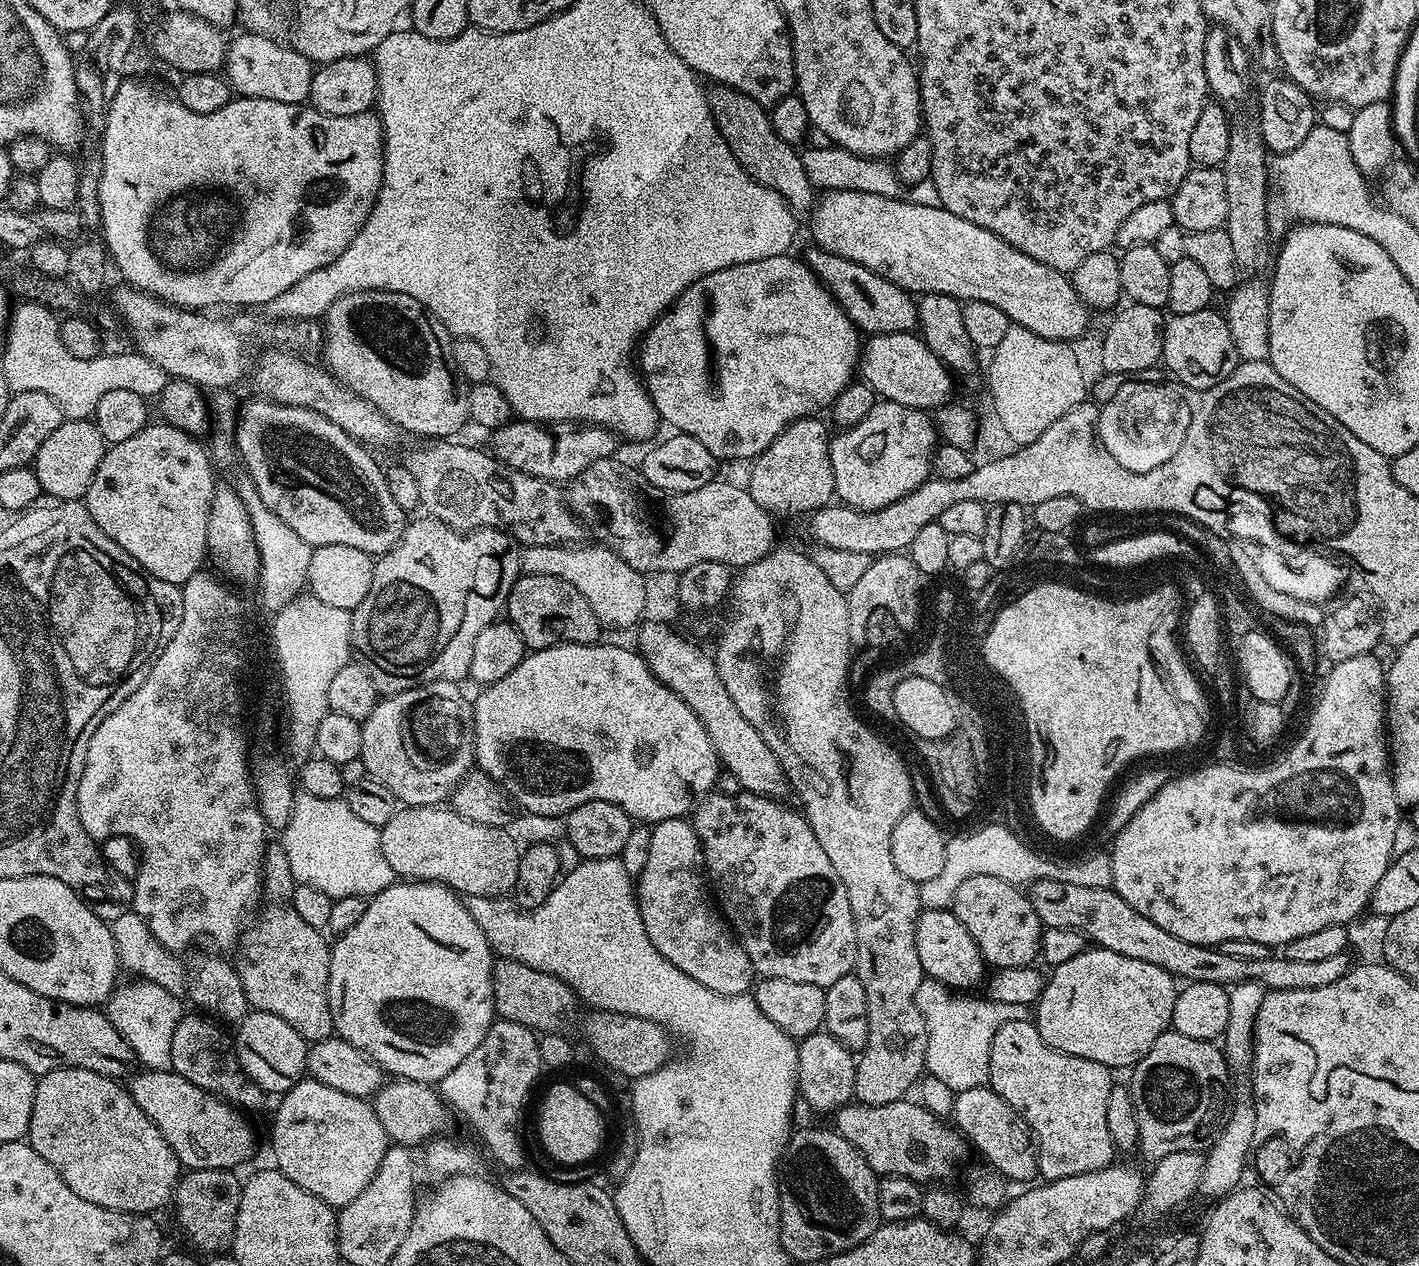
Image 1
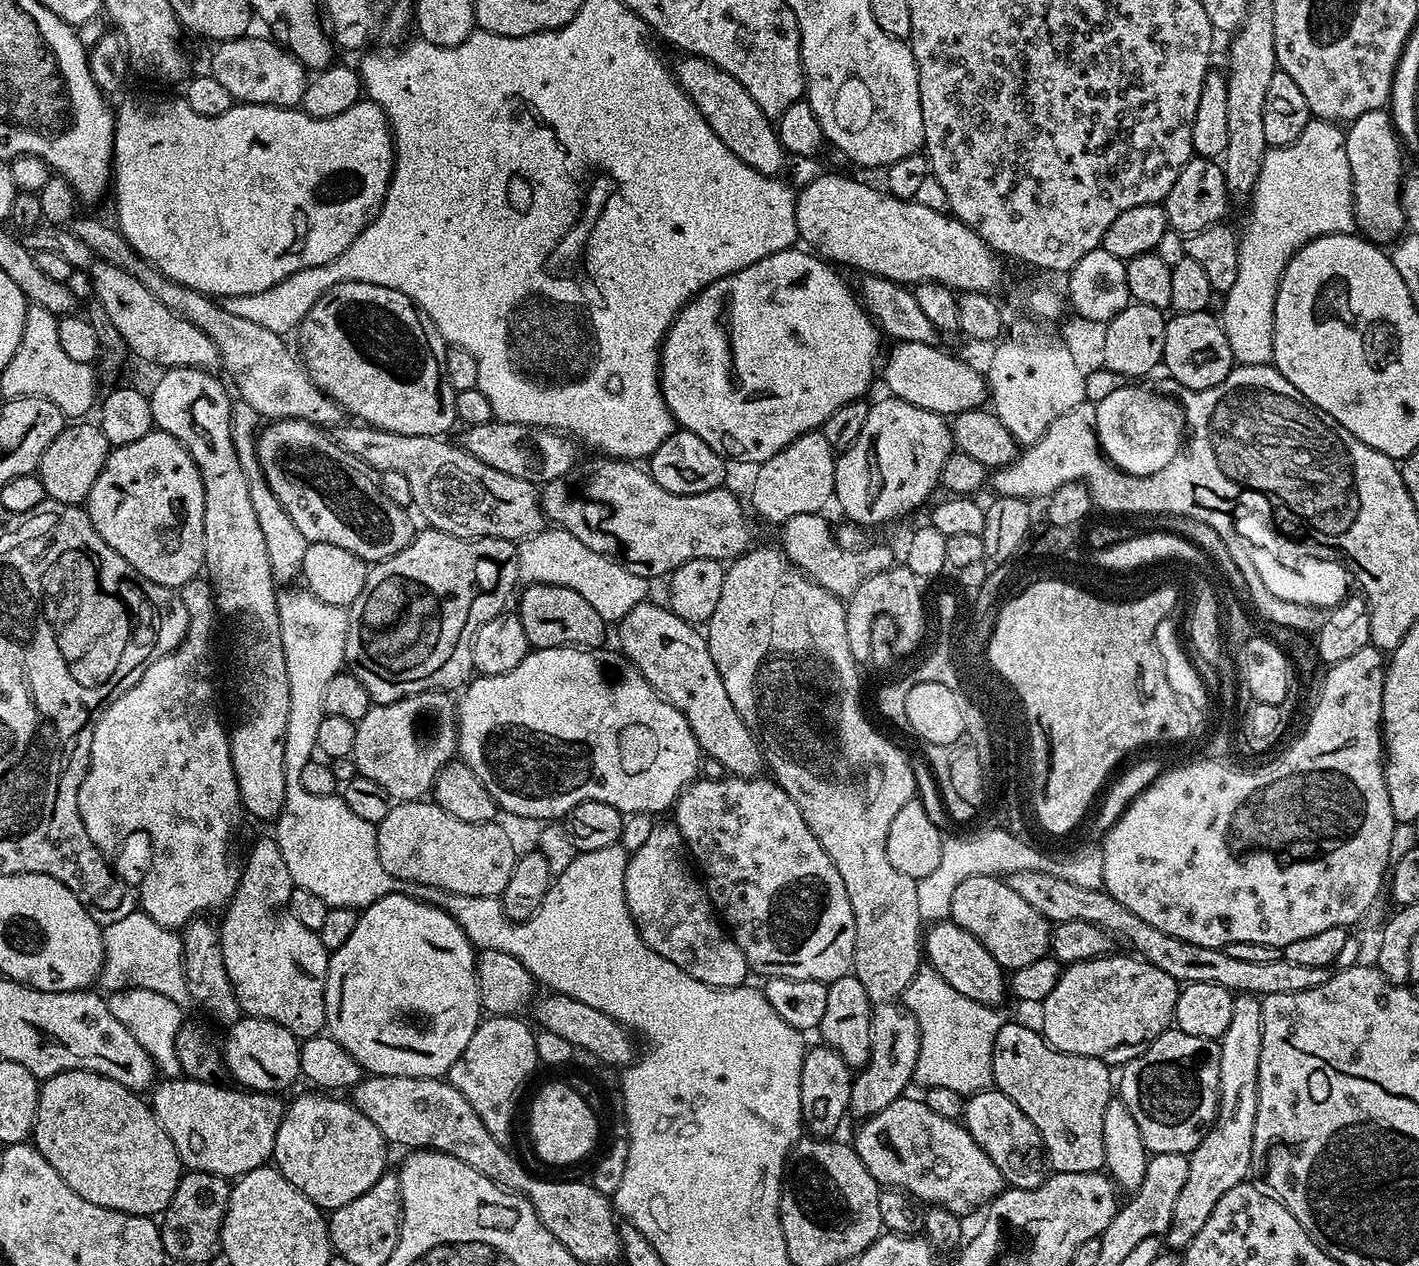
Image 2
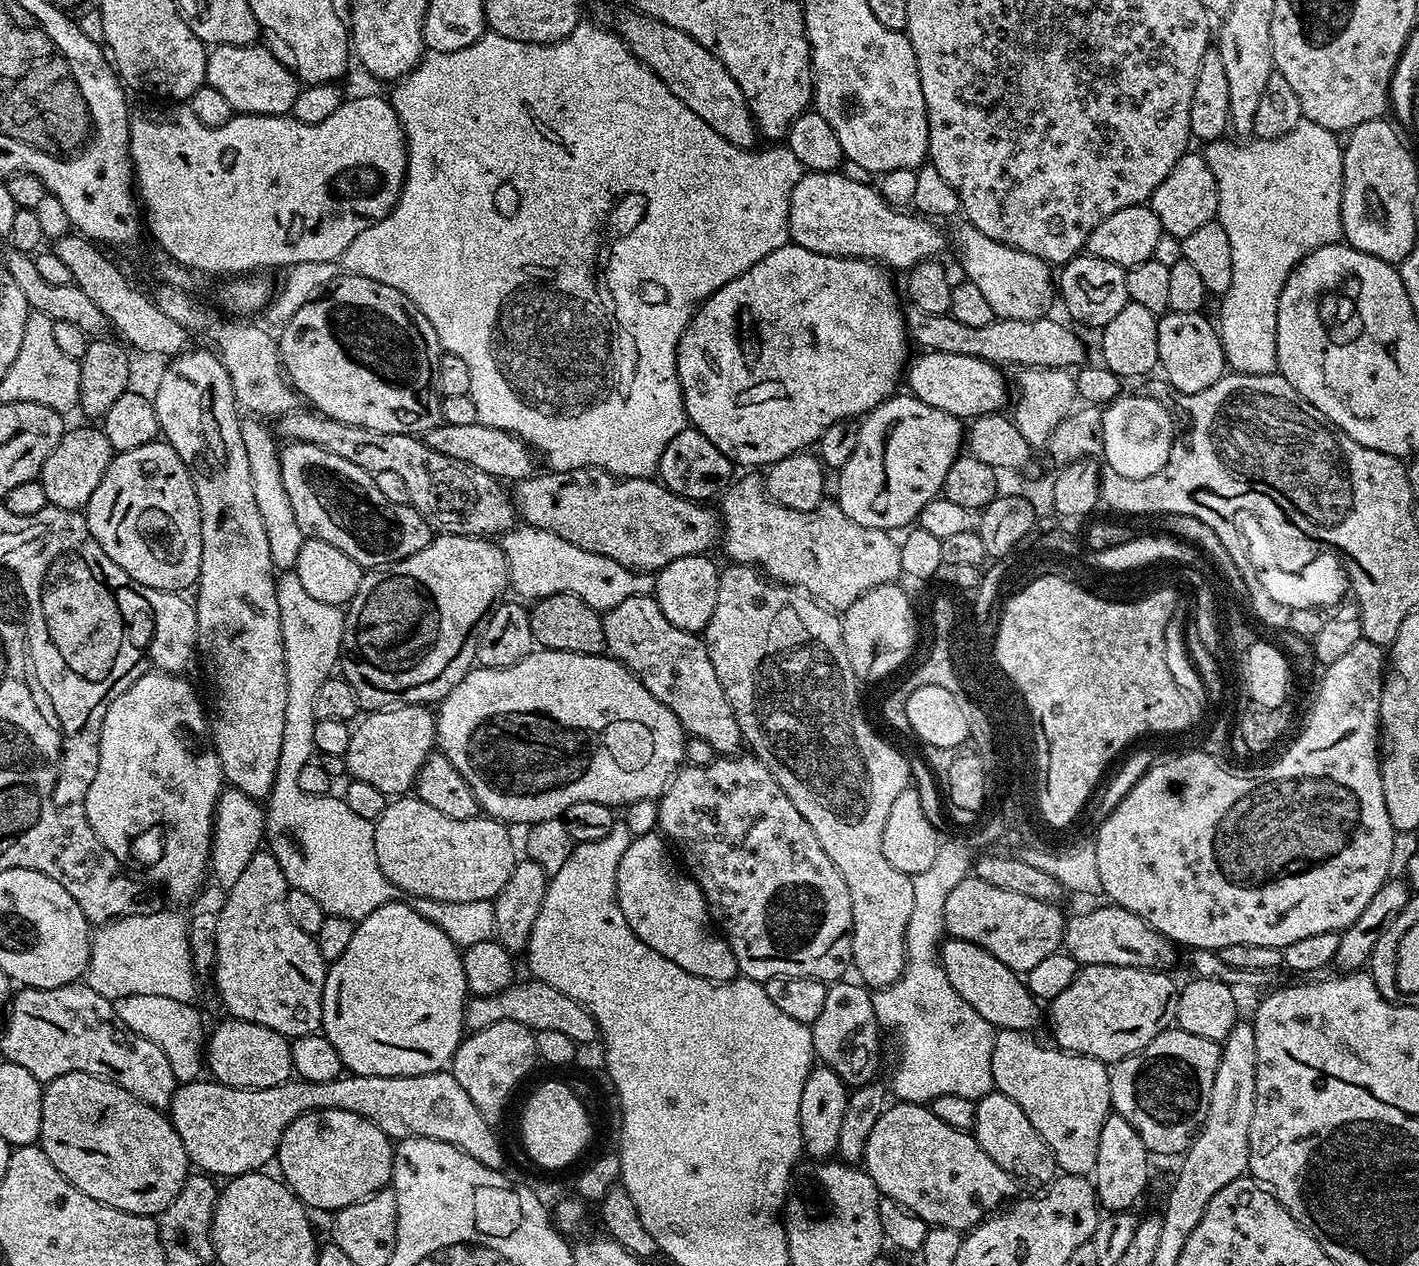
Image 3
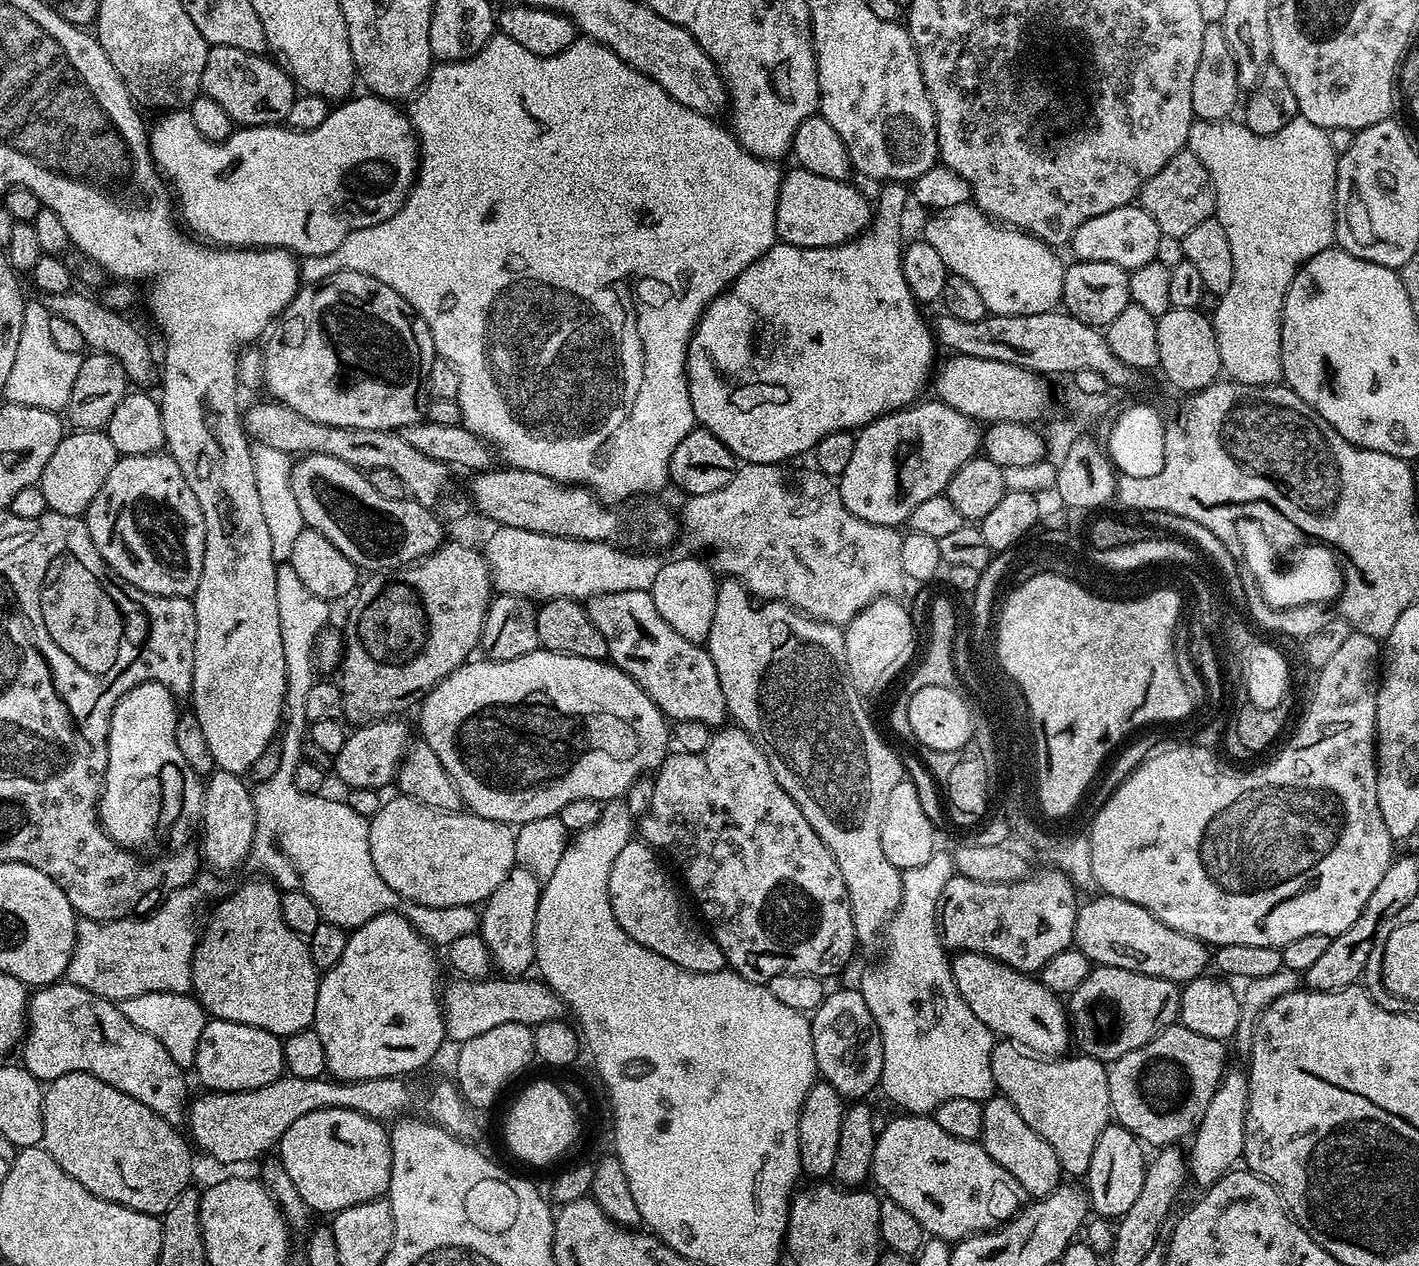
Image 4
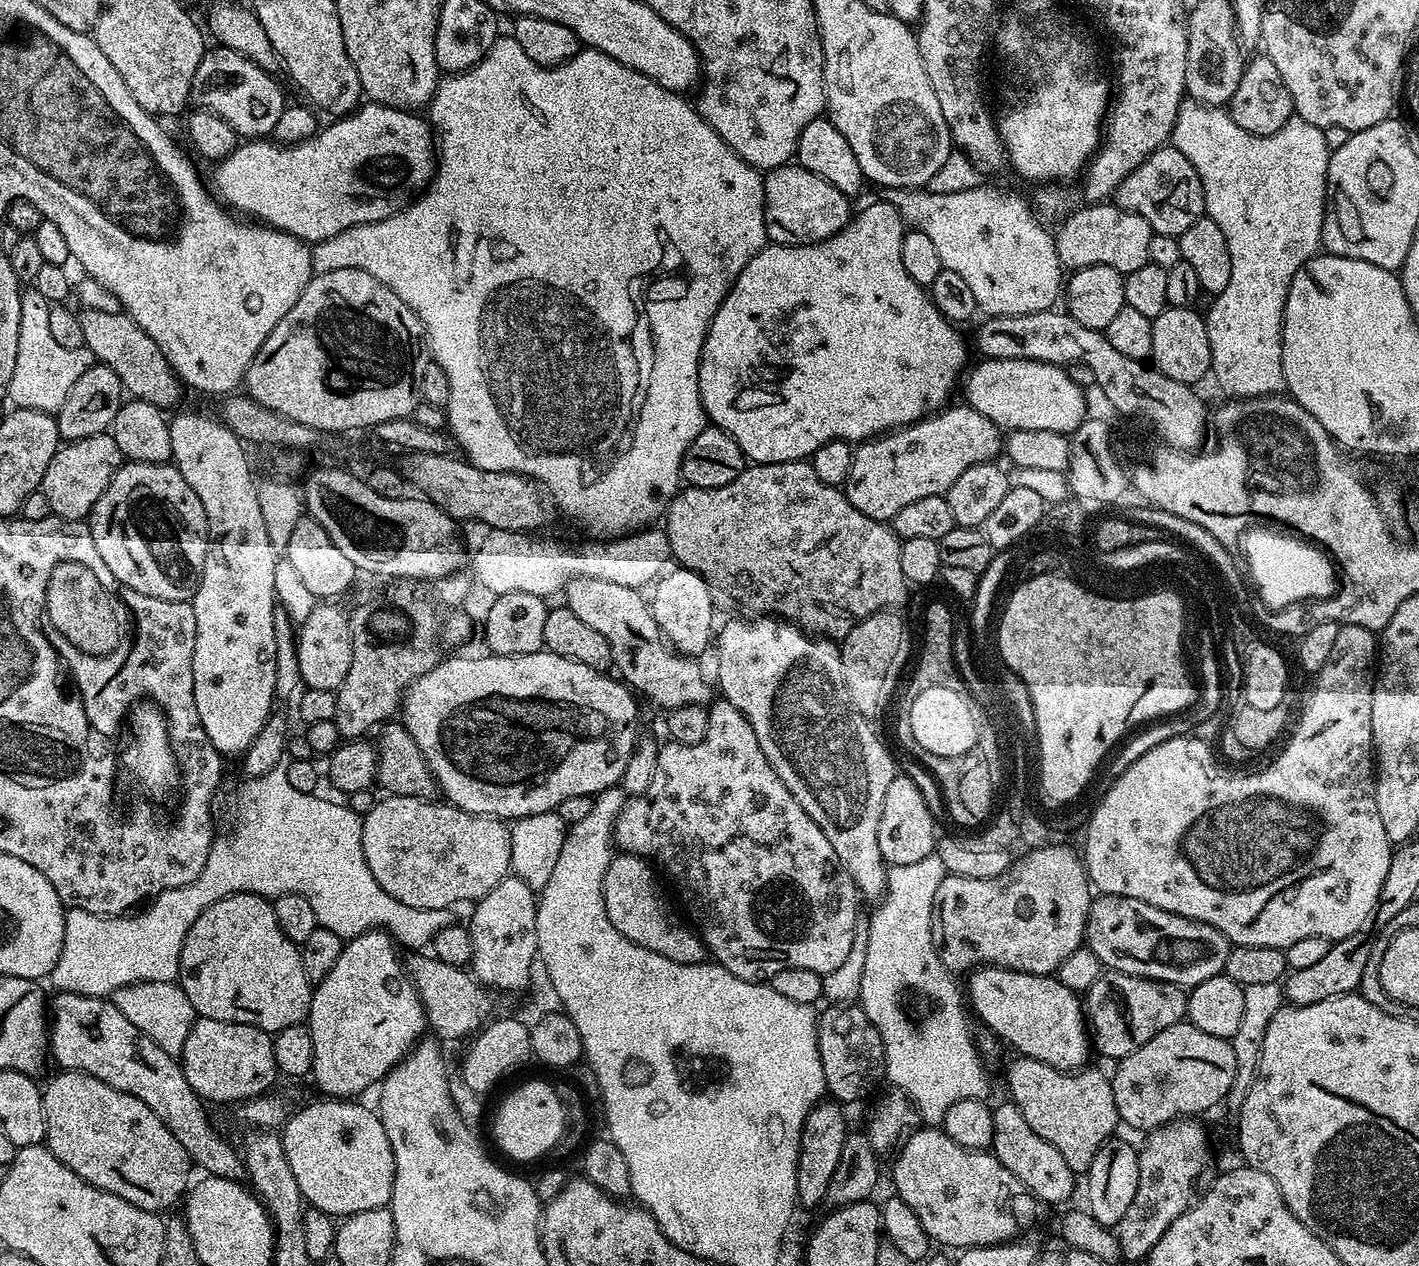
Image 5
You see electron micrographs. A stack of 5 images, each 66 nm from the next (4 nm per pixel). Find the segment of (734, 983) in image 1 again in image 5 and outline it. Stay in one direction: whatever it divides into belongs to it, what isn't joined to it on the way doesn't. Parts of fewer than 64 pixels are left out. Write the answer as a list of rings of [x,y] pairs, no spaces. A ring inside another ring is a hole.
[[[613,855],[602,878],[602,902],[606,906],[606,918],[610,918],[618,934],[630,938],[630,942],[646,950],[654,950],[654,954],[662,954],[662,958],[683,964],[705,963],[710,953],[699,935],[683,919],[680,921],[668,912],[656,912],[656,884],[652,881],[652,872],[653,865],[643,856]]]

